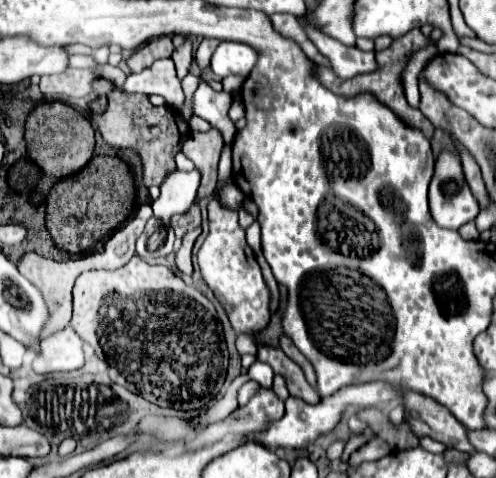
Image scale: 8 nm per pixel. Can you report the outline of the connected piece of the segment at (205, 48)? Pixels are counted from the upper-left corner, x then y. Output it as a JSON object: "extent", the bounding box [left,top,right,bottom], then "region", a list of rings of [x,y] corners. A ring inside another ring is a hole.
{"extent":[194,39,220,69],"region":[[[204,39],[204,41],[200,43],[200,47],[198,47],[198,51],[196,51],[196,57],[194,57],[200,69],[206,69],[206,67],[208,67],[210,57],[212,57],[212,53],[214,53],[214,49],[216,49],[218,43],[220,43],[218,39]]]}

